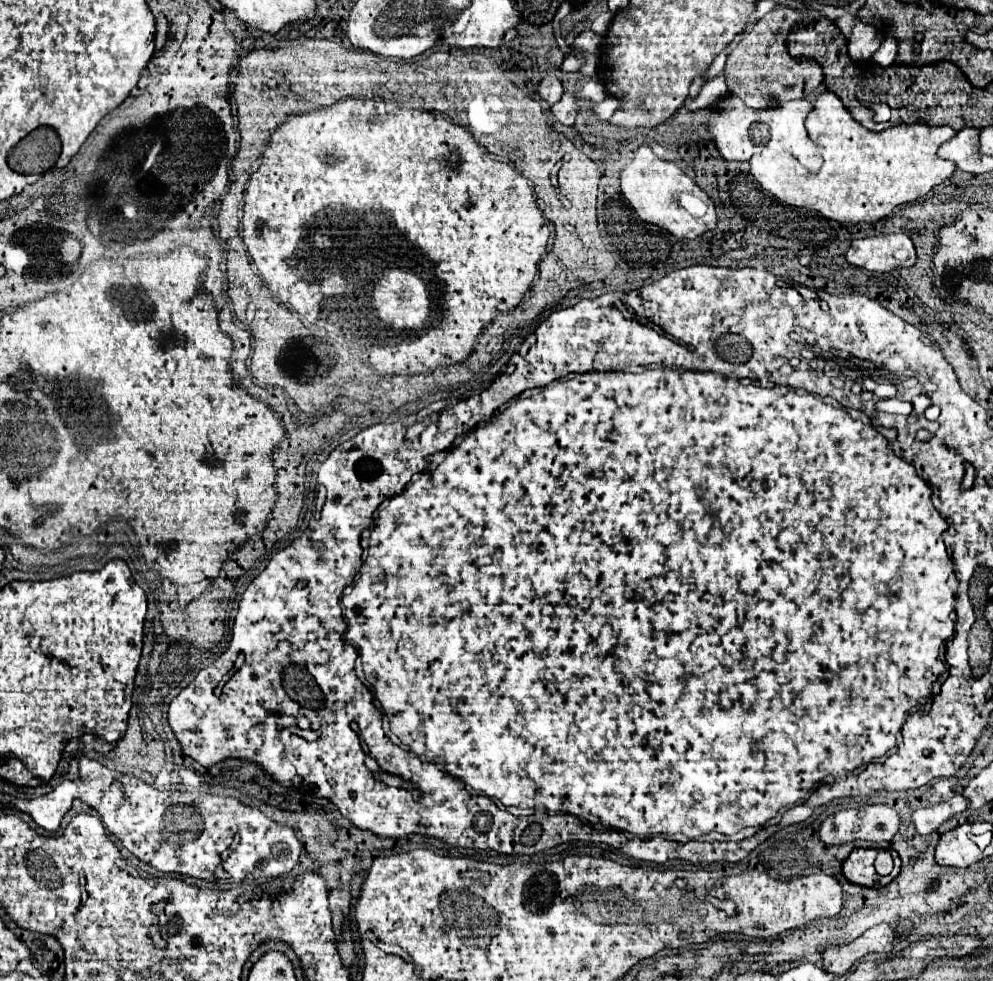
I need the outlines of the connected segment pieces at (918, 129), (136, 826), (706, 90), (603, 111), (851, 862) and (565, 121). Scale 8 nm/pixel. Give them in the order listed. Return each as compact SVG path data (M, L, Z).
M822 91L822 95L814 103L814 111L810 113L810 117L828 117L828 131L826 135L820 133L820 141L816 143L820 147L818 165L814 165L812 169L784 169L784 163L776 163L776 151L768 151L768 149L760 151L750 161L750 173L760 183L760 187L770 191L778 201L786 205L816 211L826 219L832 219L838 223L850 223L850 225L876 223L888 217L894 211L894 207L924 197L932 187L940 185L942 181L952 177L952 173L956 171L954 163L938 157L938 147L956 135L952 127L896 125L886 131L874 133L862 127L858 121L854 121L848 109L842 105L842 101L830 91Z
M80 757L78 761L78 799L88 807L100 813L106 829L116 835L122 845L140 861L148 863L156 871L170 875L188 875L194 879L214 881L216 867L228 871L228 879L234 883L252 881L252 879L272 879L282 877L294 869L302 853L302 845L296 839L294 829L270 821L264 813L252 807L244 807L238 799L206 795L202 791L192 793L164 793L144 783L138 777L128 777L116 771L110 771L100 761Z
M716 77L716 79L710 79L704 83L700 95L692 101L692 111L696 109L706 109L706 107L712 107L716 101L720 101L724 95L728 93L726 89L726 81L724 77Z
M608 94L602 103L596 103L592 107L592 111L594 111L594 115L596 115L598 121L608 121L614 115L616 107L618 107L618 101L612 99L612 95Z
M856 849L850 853L850 857L844 861L842 871L844 877L862 887L884 887L888 885L898 873L900 873L900 857L894 853L894 871L888 877L880 877L874 869L874 859L878 855L878 849Z
M564 93L562 99L560 99L556 105L550 107L554 119L560 121L562 125L568 125L568 127L574 125L576 115L578 115L578 101L580 101L580 99L578 99L576 95L572 95L572 93Z

